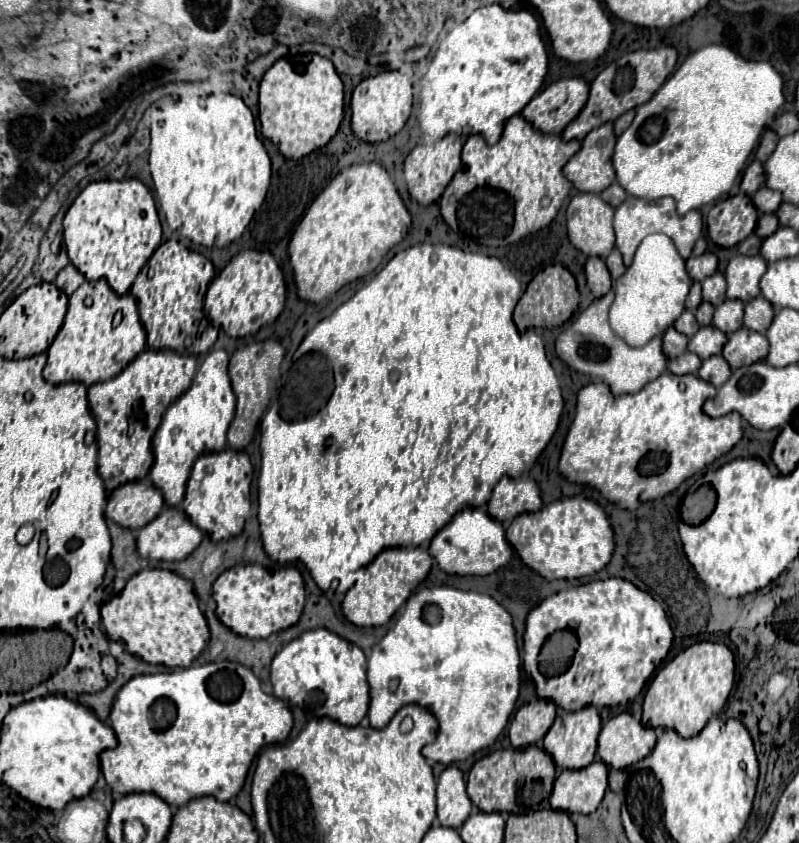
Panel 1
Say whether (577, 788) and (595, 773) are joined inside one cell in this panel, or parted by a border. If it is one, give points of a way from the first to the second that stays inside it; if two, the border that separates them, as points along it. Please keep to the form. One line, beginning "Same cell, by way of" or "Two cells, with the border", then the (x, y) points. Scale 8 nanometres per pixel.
Same cell, by way of (579, 788)

